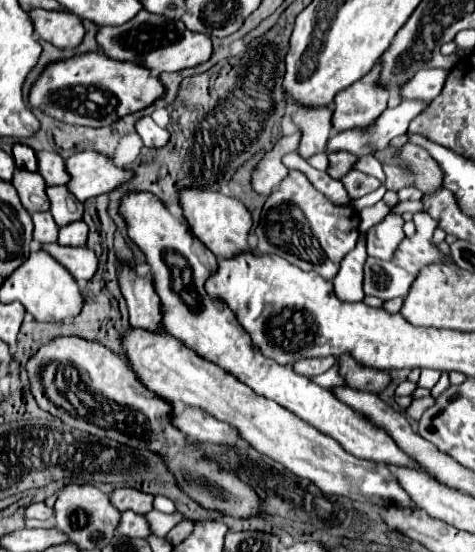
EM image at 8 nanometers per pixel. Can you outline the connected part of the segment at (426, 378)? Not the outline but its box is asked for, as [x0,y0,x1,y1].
[417,369,441,389]

